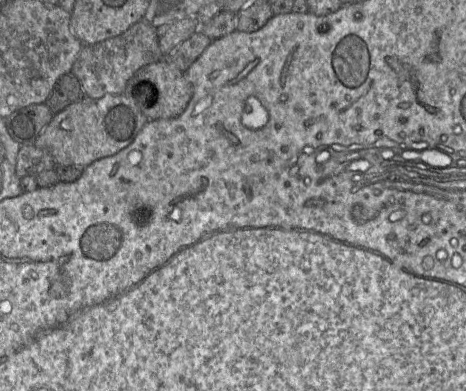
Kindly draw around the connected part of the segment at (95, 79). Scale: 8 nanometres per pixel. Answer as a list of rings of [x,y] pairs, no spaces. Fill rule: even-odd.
[[[142,18],[121,35],[93,45],[83,45],[70,73],[79,80],[85,97],[99,99],[106,94],[123,94],[135,72],[164,58],[156,28]]]

